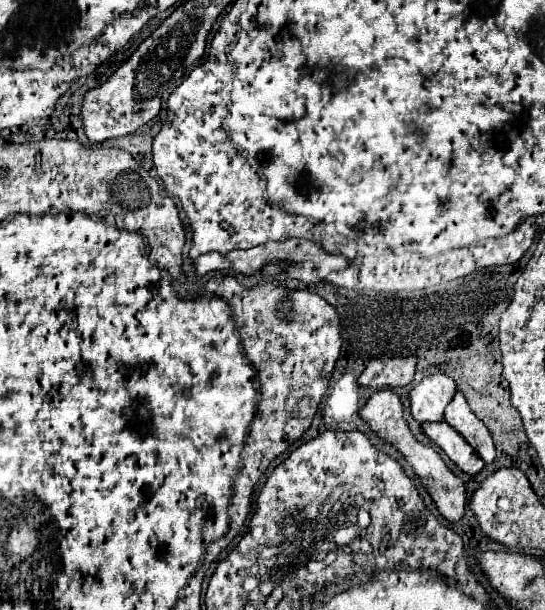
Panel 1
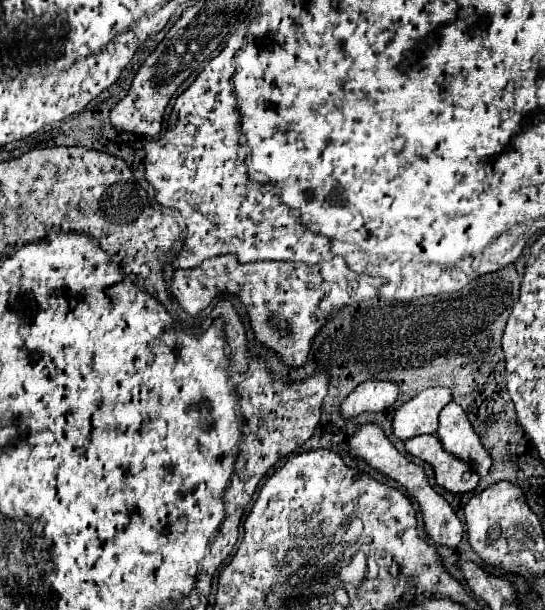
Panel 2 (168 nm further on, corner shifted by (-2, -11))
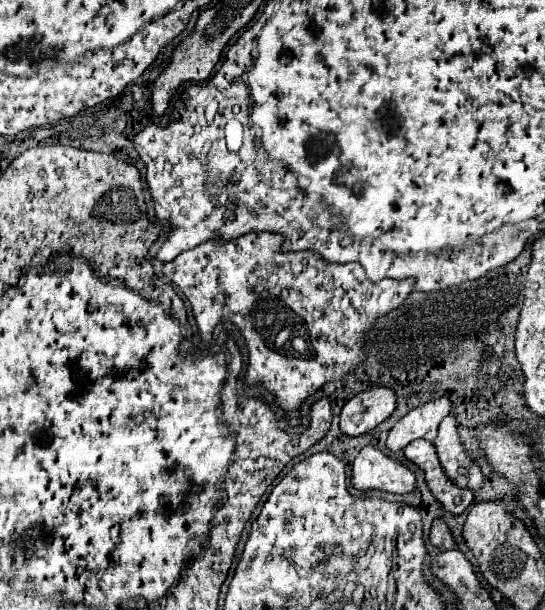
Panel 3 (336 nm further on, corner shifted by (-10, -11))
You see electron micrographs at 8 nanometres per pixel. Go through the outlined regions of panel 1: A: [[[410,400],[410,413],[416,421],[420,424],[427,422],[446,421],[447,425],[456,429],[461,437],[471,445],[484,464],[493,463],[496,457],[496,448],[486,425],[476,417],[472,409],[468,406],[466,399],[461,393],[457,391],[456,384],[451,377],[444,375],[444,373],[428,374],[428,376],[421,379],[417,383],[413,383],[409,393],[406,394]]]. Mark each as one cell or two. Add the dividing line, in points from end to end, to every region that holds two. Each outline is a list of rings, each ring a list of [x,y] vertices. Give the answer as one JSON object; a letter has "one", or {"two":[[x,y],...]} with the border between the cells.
{"A":{"two":[[456,389],[443,411],[443,420]]}}

